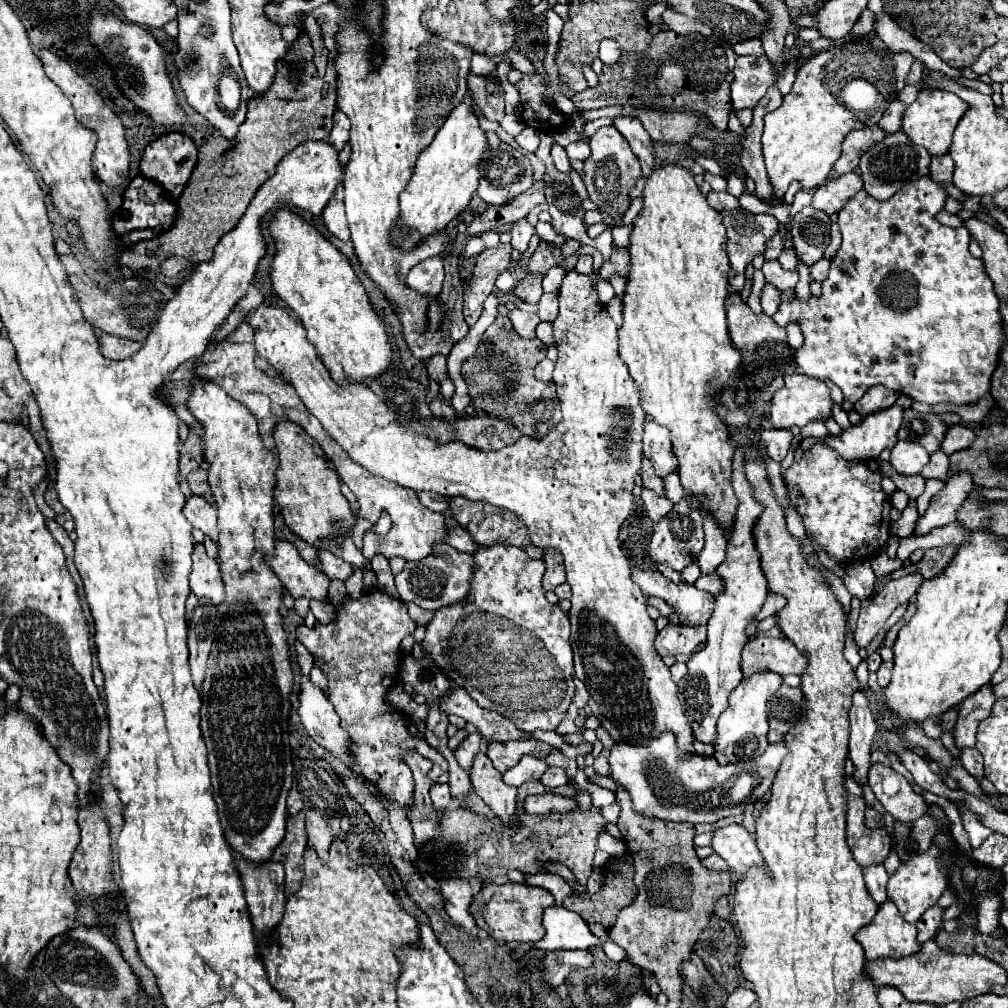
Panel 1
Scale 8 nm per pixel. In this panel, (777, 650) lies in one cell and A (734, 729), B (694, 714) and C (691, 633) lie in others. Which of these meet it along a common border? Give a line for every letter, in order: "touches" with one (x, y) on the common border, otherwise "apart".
A: touches (763, 671)
B: touches (740, 658)
C: apart

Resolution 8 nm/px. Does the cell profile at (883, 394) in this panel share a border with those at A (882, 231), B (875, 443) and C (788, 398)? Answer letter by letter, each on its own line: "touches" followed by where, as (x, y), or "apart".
A: touches (881, 385)
B: touches (879, 410)
C: apart

